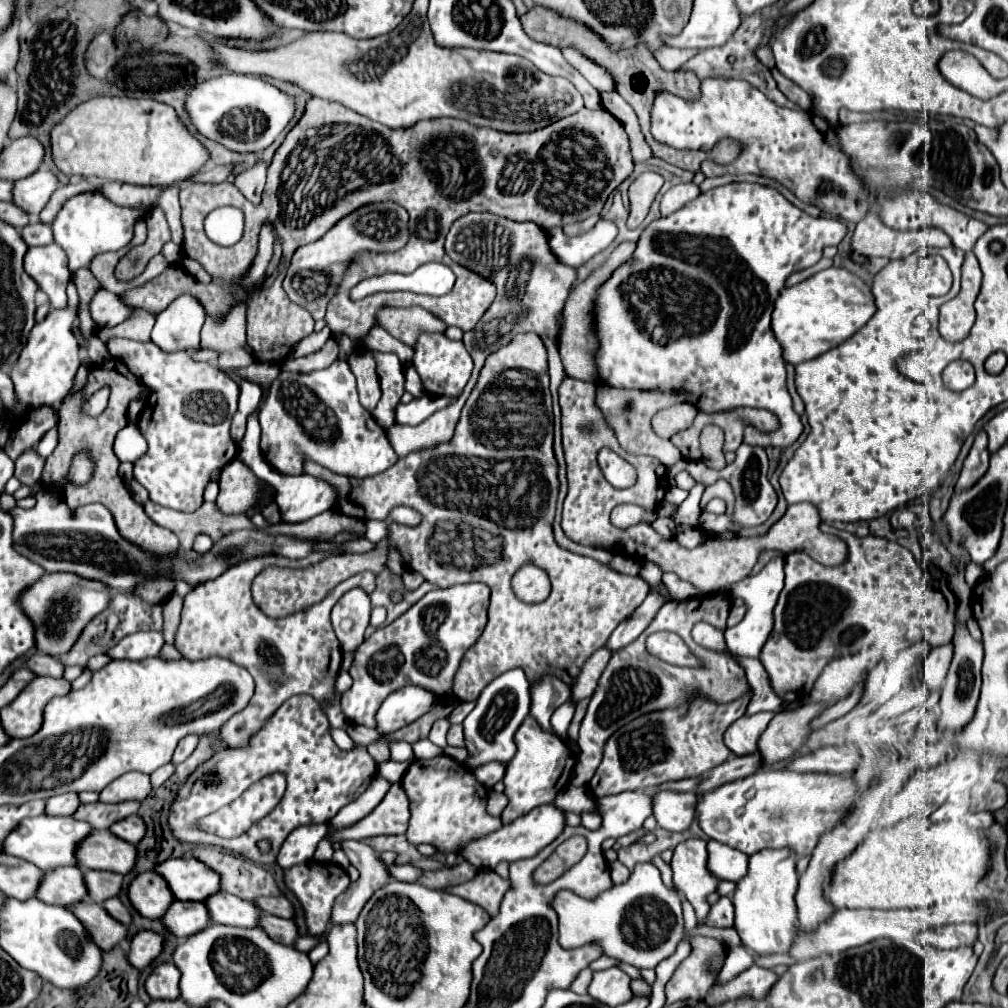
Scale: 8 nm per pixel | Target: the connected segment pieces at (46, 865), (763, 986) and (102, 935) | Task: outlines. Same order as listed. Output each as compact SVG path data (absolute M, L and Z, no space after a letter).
M39 815L39 817L29 817L23 819L3 841L3 853L25 859L39 869L55 869L61 865L77 865L75 863L75 845L81 841L81 837L87 837L93 831L91 825L85 825L85 821L77 821L73 817L49 817L49 815Z
M751 965L749 969L739 973L735 979L731 979L723 985L713 985L713 989L709 989L705 1001L709 1001L709 1005L719 1005L721 1001L739 997L741 993L751 995L751 997L763 997L763 993L771 989L773 981L777 981L777 975L771 969Z
M83 899L79 901L79 905L75 903L67 909L83 923L85 931L91 935L93 943L99 949L111 949L113 945L117 945L117 941L125 939L127 935L127 929L119 921L113 921L113 917L109 917L105 909L97 903Z

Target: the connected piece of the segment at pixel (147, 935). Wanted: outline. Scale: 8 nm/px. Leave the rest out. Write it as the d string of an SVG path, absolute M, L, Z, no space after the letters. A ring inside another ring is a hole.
M139 931L131 939L131 945L127 951L127 961L129 961L129 965L143 969L161 953L161 947L163 947L163 939L157 933Z

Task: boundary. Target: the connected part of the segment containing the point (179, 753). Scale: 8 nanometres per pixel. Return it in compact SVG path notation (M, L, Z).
M189 735L189 737L181 739L181 745L177 745L177 749L175 749L175 753L173 753L171 763L173 763L173 765L183 763L183 761L193 753L193 749L197 747L197 743L199 743L199 735Z

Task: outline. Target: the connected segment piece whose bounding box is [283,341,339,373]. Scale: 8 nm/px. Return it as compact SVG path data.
M329 341L329 343L327 343L325 347L321 347L319 351L309 353L309 355L305 355L305 357L301 357L301 359L289 357L283 367L289 369L289 371L297 371L297 373L309 373L309 371L315 371L315 369L323 369L323 367L331 365L331 363L337 359L339 349L333 347L333 345L335 345L335 343Z

